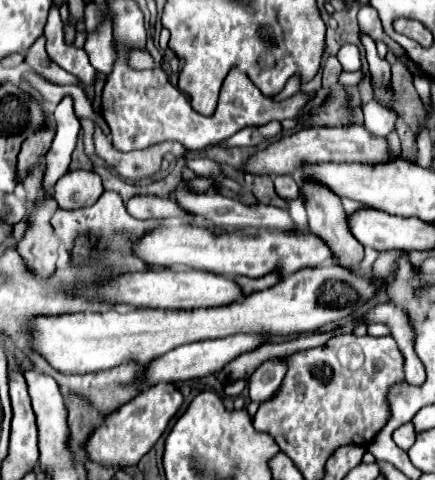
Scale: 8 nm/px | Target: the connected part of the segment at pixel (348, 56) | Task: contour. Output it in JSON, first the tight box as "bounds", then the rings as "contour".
{"bounds":[338,45,364,71],"contour":[[[342,45],[338,51],[338,61],[342,63],[344,71],[360,71],[364,65],[360,49],[356,45]]]}

